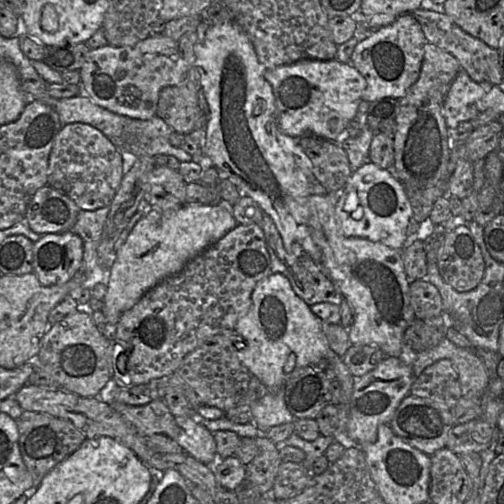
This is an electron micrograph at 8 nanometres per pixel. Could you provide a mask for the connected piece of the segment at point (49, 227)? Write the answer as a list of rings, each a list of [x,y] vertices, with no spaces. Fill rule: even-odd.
[[[46,185],[32,196],[24,221],[40,235],[72,231],[80,210],[68,196]]]

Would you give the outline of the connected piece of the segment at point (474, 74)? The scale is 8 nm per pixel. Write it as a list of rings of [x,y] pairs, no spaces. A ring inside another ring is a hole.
[[[419,7],[408,14],[412,15],[419,22],[426,41],[453,55],[459,62],[461,70],[465,71],[473,81],[477,83],[488,83],[495,86],[502,84],[497,49],[489,47],[480,39],[463,31],[443,11]]]

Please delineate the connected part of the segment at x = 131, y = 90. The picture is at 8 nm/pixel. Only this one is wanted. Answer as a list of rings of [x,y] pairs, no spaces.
[[[152,34],[132,46],[114,47],[105,45],[91,49],[79,70],[83,94],[106,110],[132,119],[148,120],[156,116],[160,92],[168,86],[177,86],[187,80],[189,66],[179,50],[179,42],[163,34]]]

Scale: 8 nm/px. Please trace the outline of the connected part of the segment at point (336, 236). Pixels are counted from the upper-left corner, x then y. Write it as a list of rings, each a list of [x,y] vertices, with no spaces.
[[[315,182],[313,191],[310,219],[312,237],[322,251],[324,271],[352,308],[353,320],[348,328],[351,344],[374,345],[379,347],[385,356],[400,358],[404,333],[416,319],[410,303],[410,282],[404,269],[404,249],[394,249],[365,237],[346,237],[333,219],[336,193],[326,191],[318,182]]]

